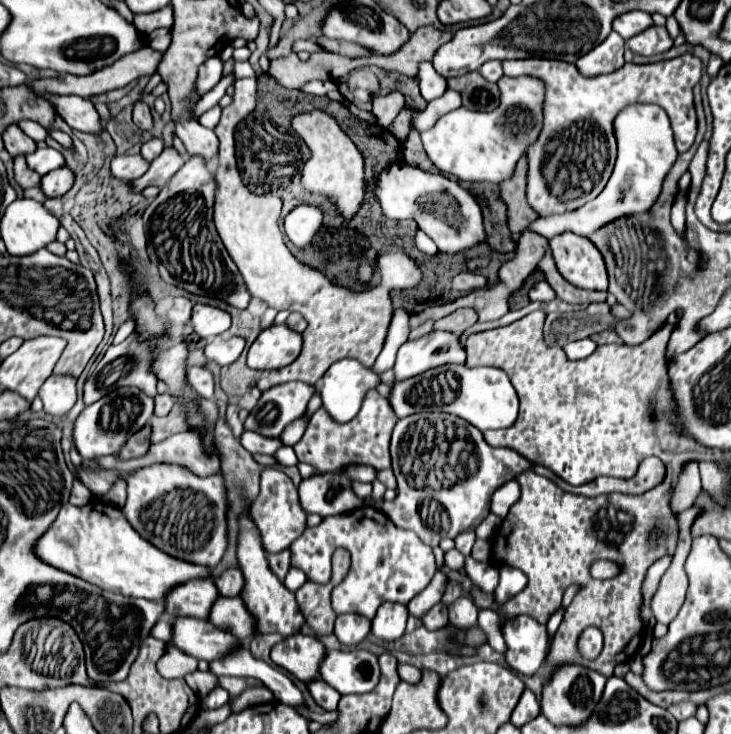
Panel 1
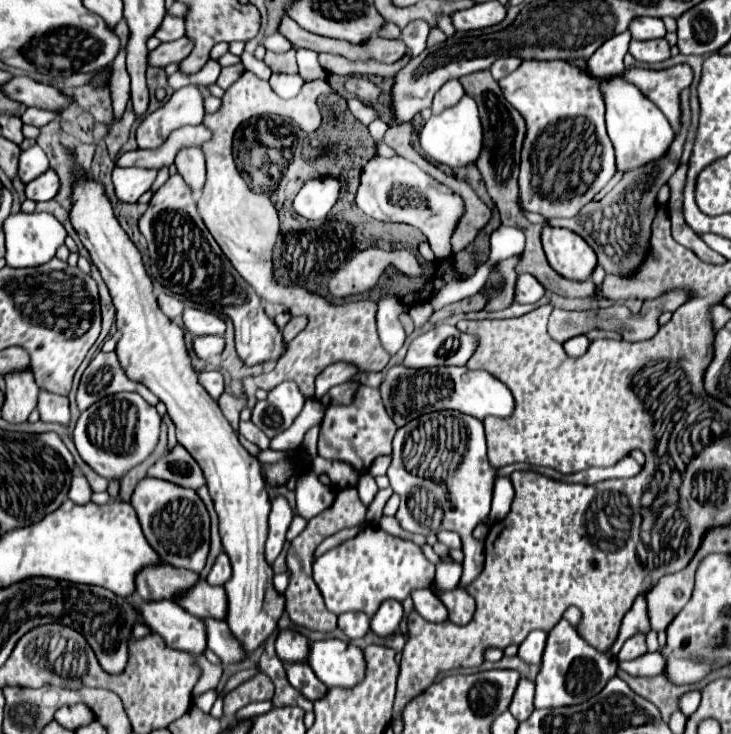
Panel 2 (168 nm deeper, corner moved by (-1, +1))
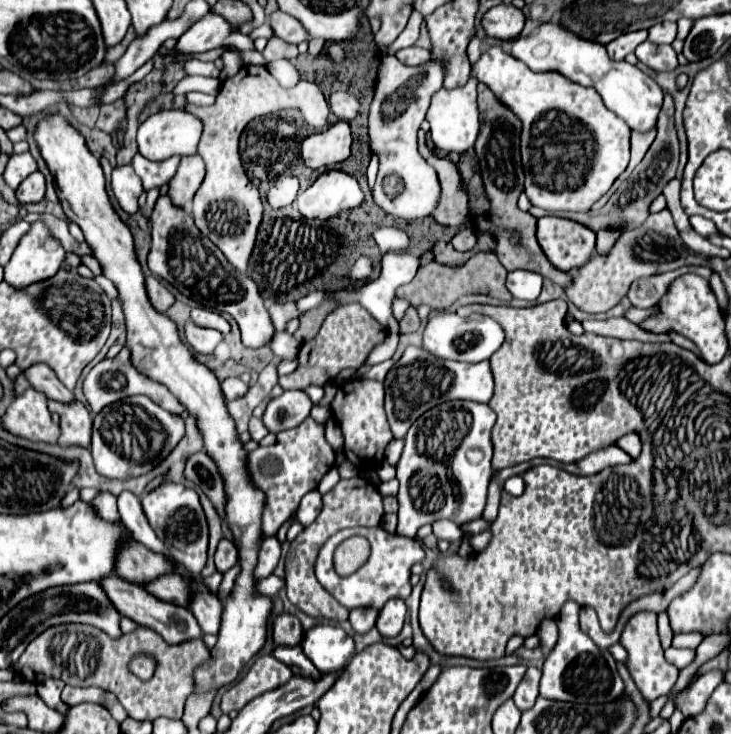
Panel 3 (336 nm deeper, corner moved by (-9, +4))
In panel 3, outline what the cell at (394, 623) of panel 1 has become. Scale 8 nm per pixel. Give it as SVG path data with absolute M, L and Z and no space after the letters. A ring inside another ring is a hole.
M390 599L376 621L378 631L382 633L382 637L396 637L404 625L406 619L406 605L402 599Z

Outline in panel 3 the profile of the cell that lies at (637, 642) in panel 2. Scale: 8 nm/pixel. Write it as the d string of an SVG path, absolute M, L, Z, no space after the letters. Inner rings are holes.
M654 613L634 615L628 621L628 625L626 625L626 629L624 629L622 637L620 637L620 643L628 651L626 667L630 669L632 679L636 681L638 689L642 691L642 695L648 701L654 701L660 695L666 695L666 693L672 691L672 687L674 687L674 683L678 679L678 669L664 659L664 651L660 647L660 639L658 639L658 631L656 631L656 615Z

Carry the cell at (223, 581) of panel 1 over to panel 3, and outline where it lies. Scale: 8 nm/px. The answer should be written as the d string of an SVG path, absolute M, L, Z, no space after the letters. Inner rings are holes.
M222 539L214 559L216 559L216 569L220 573L226 573L228 569L232 569L234 563L238 563L238 551L236 551L234 543L230 539Z

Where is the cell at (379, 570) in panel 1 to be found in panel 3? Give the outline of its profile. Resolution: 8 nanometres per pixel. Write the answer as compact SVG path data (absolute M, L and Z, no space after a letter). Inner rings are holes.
M352 527L352 529L342 529L338 531L334 537L330 537L324 547L320 549L318 561L316 561L316 577L322 583L322 587L336 597L336 601L348 609L354 607L374 607L374 609L382 609L384 603L392 597L400 597L406 599L412 593L412 585L410 585L410 575L412 575L412 565L422 563L426 557L424 547L418 539L410 539L410 537L402 537L398 533L388 533L382 527ZM350 535L362 535L370 541L372 553L368 557L368 561L362 565L362 569L354 571L348 577L340 577L334 569L334 551L336 547L348 539Z

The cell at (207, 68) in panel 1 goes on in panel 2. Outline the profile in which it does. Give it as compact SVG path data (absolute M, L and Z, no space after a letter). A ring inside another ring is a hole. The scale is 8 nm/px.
M186 86L172 94L172 98L160 106L156 112L148 114L138 130L136 130L136 142L138 148L158 148L172 130L188 126L188 124L200 124L204 118L204 106L202 106L202 94L198 86Z

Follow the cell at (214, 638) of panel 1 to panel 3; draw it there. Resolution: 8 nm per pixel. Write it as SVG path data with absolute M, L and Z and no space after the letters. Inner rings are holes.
M118 575L108 577L106 581L100 581L100 583L106 589L106 595L110 597L110 601L114 601L114 605L118 605L118 611L124 617L130 617L138 625L154 629L156 633L162 635L162 639L166 643L182 643L182 641L190 641L190 639L200 639L202 637L202 629L200 629L198 621L194 621L194 615L190 613L190 609L178 607L178 605L170 605L168 601L160 601L152 593L146 593L146 589L142 589L142 585L130 583L126 579L118 577Z

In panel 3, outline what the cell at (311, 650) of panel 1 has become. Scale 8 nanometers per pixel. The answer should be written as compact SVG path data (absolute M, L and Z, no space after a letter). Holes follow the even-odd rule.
M282 613L280 617L276 617L272 631L274 631L274 643L276 645L292 647L292 645L300 645L302 643L304 629L302 629L298 617L294 617L294 615Z

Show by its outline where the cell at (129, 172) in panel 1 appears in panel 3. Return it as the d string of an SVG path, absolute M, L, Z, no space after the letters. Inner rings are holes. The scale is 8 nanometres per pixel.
M136 153L132 159L134 171L138 173L138 177L142 177L146 191L152 187L162 187L164 183L168 183L176 173L178 163L180 163L180 157L176 157L176 155L170 159L164 159L164 161L150 161L150 159L142 157L140 153Z

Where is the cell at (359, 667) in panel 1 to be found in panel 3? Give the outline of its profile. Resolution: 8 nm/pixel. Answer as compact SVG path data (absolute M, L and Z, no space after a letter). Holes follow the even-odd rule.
M318 625L304 633L302 651L320 673L328 675L342 671L356 653L356 647L342 627Z

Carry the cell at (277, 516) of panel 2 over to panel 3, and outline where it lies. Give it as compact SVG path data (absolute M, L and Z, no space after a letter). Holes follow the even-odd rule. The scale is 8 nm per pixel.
M276 535L266 537L266 539L262 541L260 559L258 559L258 565L256 565L256 571L254 571L258 579L268 577L268 575L276 569L278 561L280 561L280 551L282 551L282 543L278 541Z

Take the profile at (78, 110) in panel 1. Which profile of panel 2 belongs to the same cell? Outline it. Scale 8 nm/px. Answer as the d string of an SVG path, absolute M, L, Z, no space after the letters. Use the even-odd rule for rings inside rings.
M14 76L2 84L2 92L6 92L10 100L18 100L20 104L36 106L42 110L64 110L72 104L72 98L64 96L58 88L40 84L28 76Z

